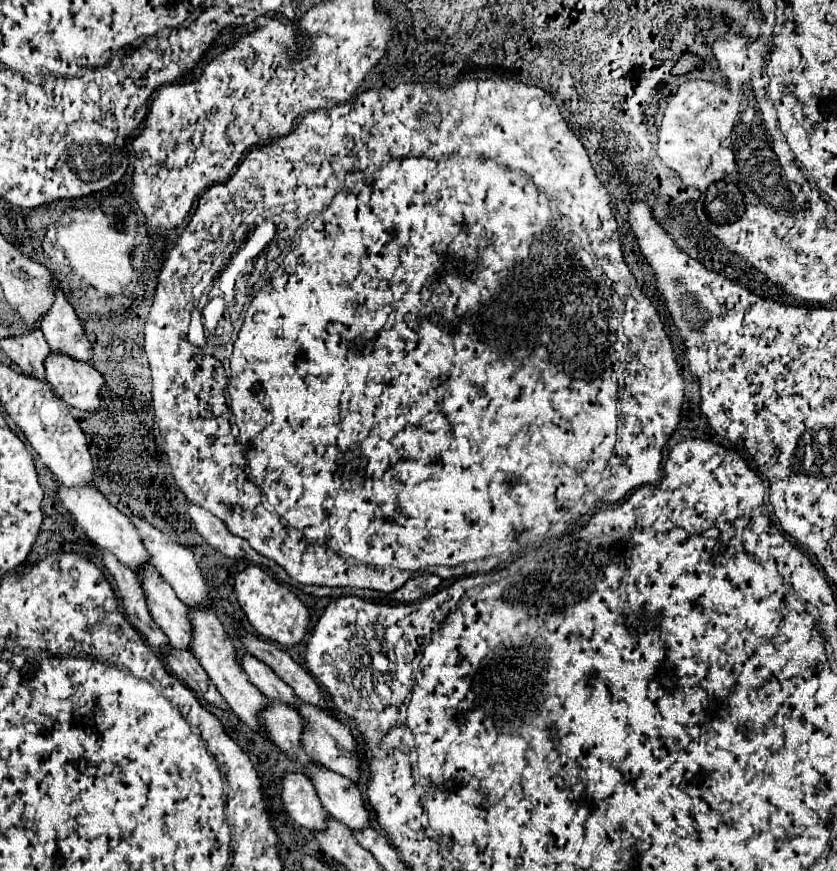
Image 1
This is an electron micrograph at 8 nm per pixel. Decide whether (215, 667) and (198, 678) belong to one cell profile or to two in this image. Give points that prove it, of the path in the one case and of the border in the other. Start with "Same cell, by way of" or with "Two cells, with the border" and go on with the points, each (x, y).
Two cells, with the border (189, 650), (200, 662), (200, 665), (204, 667), (208, 677), (210, 677), (218, 691), (224, 696), (230, 709)

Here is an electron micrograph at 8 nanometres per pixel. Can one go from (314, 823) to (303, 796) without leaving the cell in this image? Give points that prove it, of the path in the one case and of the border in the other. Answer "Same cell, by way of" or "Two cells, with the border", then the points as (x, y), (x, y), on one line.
Same cell, by way of (315, 820)

